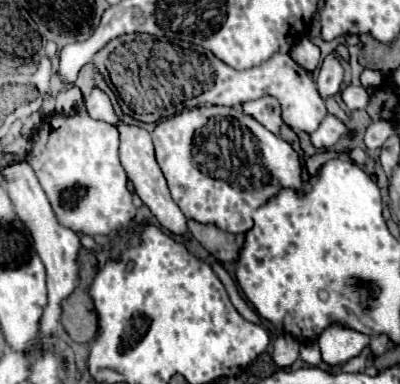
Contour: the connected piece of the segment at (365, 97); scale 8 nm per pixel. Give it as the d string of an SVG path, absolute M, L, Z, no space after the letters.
M349 84L343 92L341 98L345 102L345 106L349 110L357 110L357 108L365 108L369 104L369 92L363 86L353 86Z

